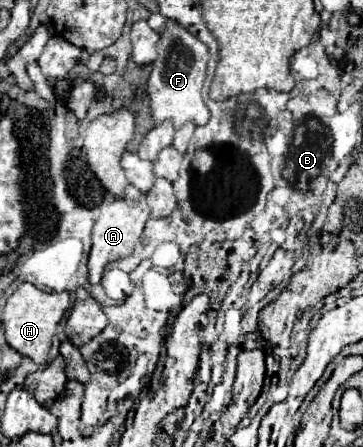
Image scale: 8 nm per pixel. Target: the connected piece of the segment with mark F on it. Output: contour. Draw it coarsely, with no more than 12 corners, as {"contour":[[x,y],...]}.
{"contour":[[161,31],[147,83],[155,125],[205,125],[207,45]]}

